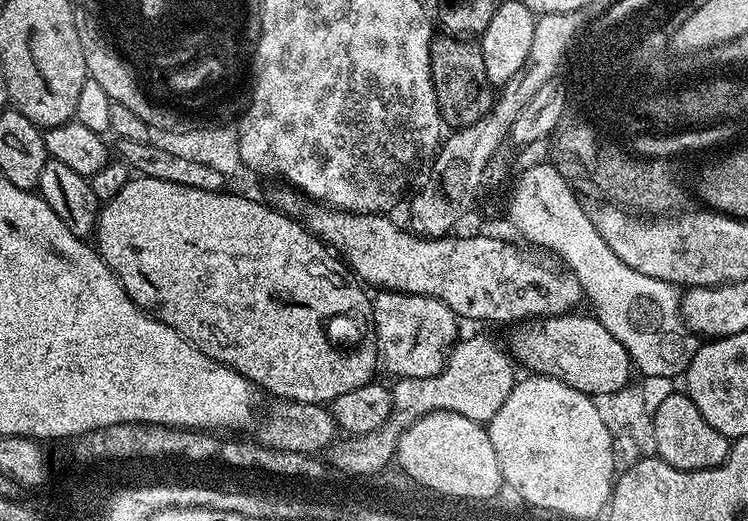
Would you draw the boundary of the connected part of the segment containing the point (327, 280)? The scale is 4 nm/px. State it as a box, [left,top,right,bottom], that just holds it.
[94,174,378,405]

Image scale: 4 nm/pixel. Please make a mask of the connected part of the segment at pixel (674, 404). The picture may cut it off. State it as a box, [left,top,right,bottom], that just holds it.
[653,390,728,472]

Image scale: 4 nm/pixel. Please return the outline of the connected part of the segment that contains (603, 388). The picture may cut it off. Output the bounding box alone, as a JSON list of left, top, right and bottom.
[515,315,634,398]

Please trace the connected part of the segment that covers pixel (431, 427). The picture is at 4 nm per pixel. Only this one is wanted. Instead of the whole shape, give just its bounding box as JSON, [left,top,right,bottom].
[395,412,502,502]

